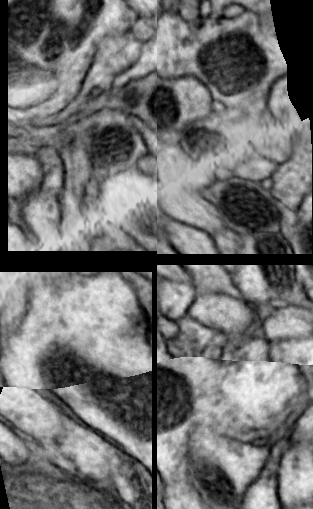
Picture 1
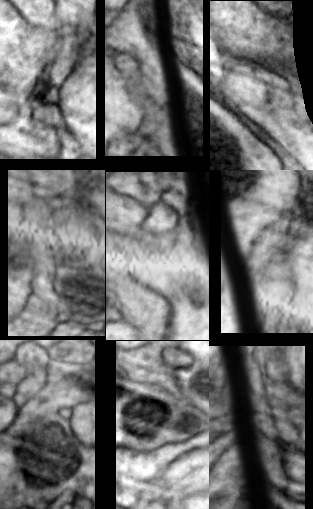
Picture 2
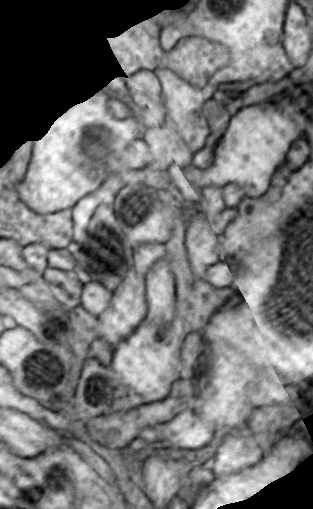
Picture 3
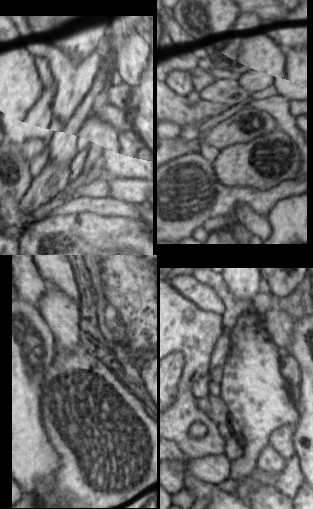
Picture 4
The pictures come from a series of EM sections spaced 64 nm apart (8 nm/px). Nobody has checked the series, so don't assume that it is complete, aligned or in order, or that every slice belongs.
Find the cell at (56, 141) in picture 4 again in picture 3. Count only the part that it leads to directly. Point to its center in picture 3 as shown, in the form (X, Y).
(161, 413)

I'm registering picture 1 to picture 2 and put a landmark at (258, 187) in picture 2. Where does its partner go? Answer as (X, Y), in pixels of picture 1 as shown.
(32, 352)

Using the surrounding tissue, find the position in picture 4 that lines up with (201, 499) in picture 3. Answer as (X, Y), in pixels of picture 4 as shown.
(136, 115)

